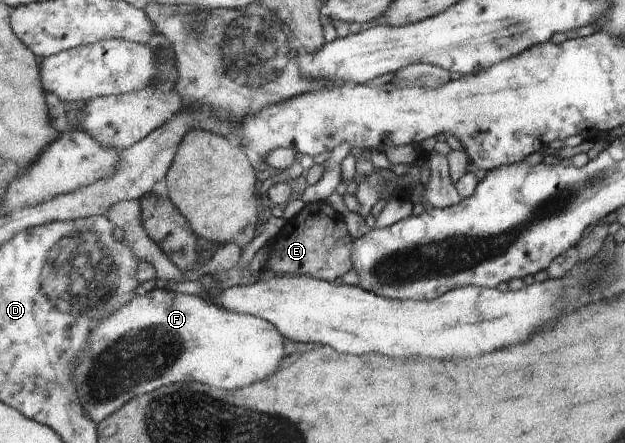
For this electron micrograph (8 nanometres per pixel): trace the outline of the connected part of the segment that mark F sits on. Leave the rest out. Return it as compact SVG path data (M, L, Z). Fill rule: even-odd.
M147 287L143 294L136 294L125 307L105 317L95 327L89 349L78 360L73 373L81 405L97 425L114 415L135 397L145 396L159 387L179 382L198 382L215 389L233 391L275 376L283 364L283 337L265 319L217 307L199 299L197 295L177 293L171 289Z

